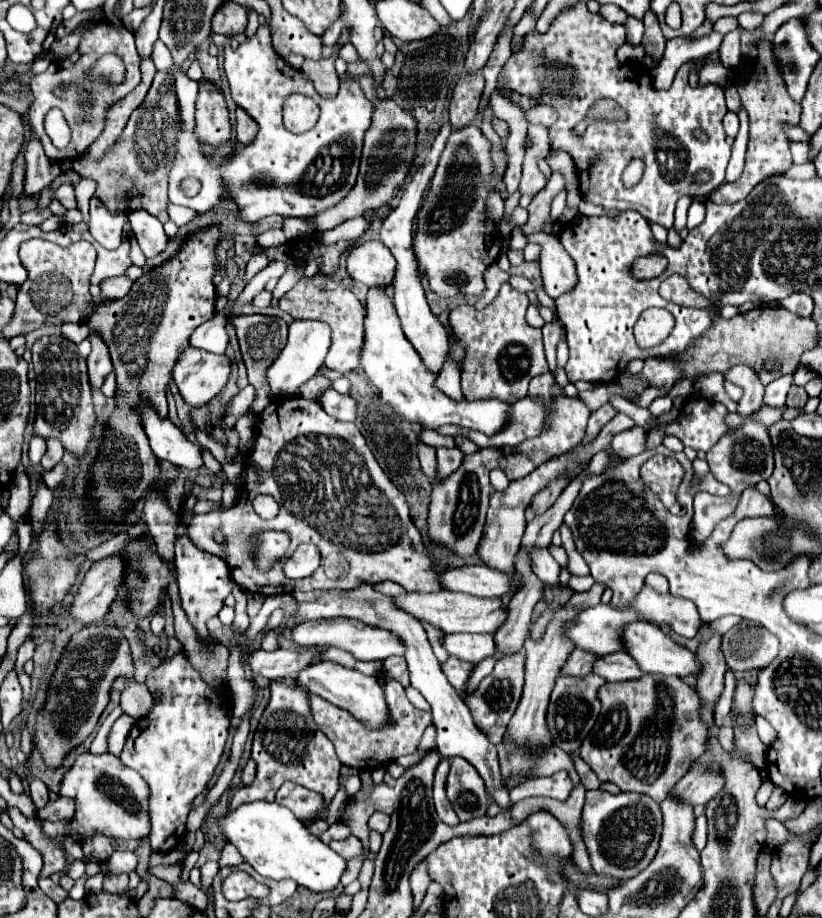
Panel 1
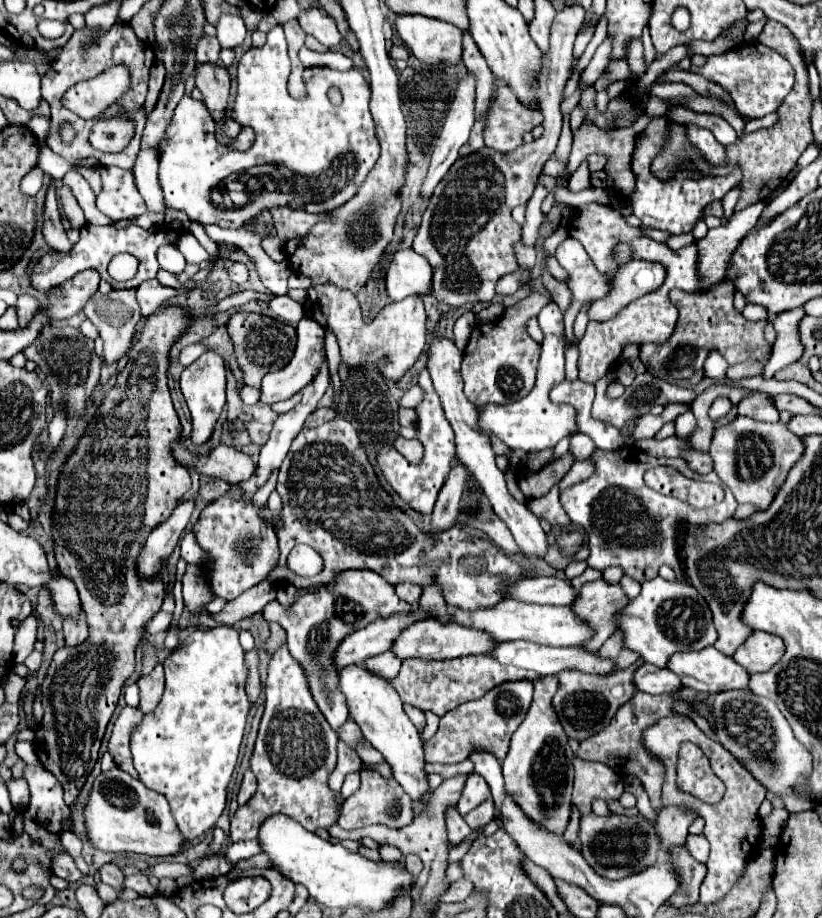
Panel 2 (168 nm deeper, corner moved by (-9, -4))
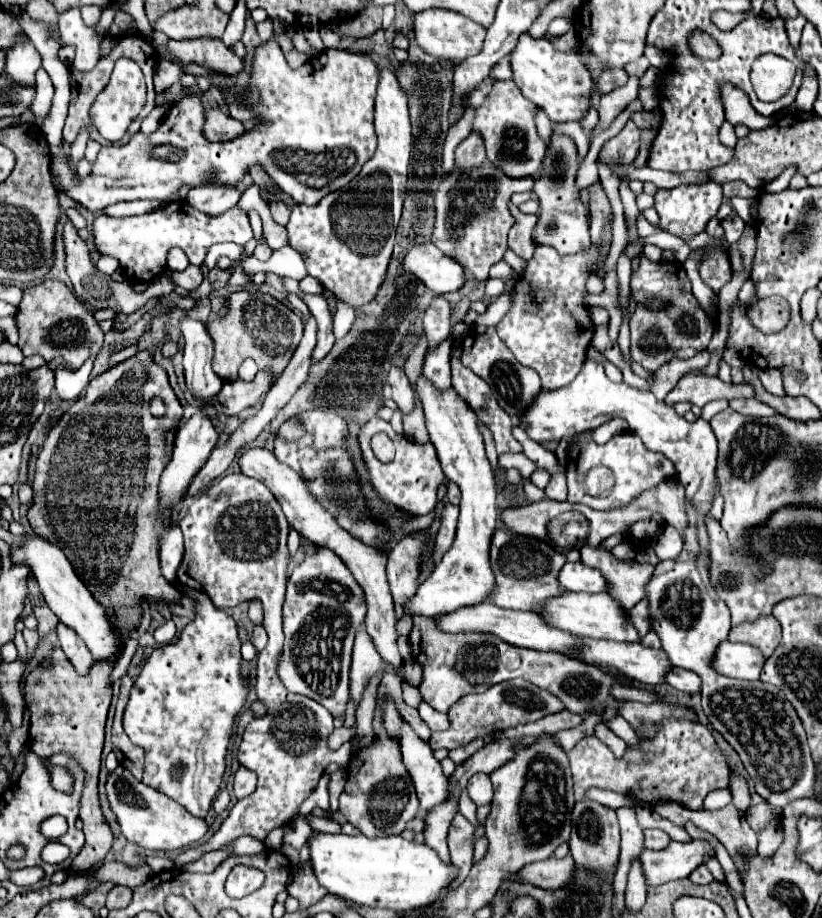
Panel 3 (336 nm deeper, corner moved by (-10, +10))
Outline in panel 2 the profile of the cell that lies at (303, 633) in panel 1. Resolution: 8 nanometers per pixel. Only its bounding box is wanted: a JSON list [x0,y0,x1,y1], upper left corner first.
[393,618,497,660]

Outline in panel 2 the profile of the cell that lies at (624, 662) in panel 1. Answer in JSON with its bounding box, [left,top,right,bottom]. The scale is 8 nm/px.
[635,664,683,694]

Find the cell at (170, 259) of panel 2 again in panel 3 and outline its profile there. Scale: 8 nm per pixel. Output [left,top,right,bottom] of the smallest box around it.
[168,248,188,272]

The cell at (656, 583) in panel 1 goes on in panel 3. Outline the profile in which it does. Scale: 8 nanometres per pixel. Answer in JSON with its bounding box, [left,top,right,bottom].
[654,526,682,560]

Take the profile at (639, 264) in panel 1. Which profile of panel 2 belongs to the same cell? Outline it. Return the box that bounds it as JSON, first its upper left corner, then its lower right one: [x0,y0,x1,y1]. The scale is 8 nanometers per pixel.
[589,260,665,322]

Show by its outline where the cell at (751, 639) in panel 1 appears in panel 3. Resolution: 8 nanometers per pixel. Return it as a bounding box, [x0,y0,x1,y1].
[728,616,782,658]

